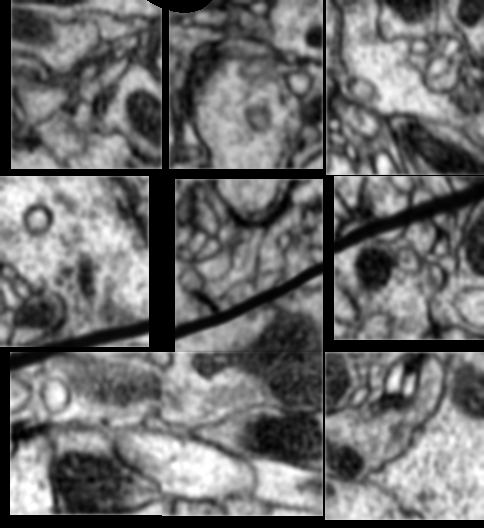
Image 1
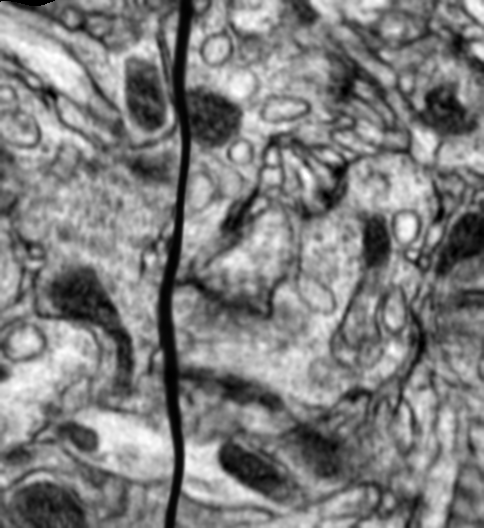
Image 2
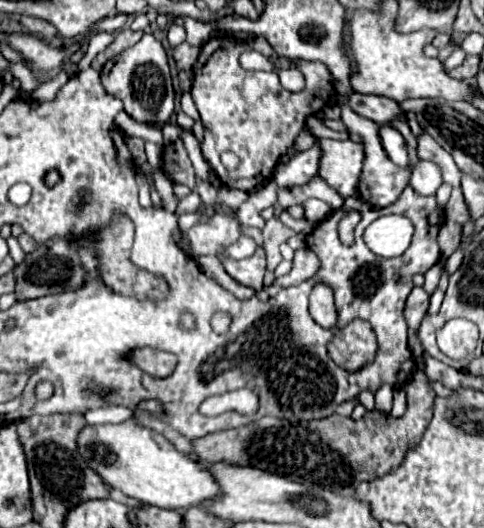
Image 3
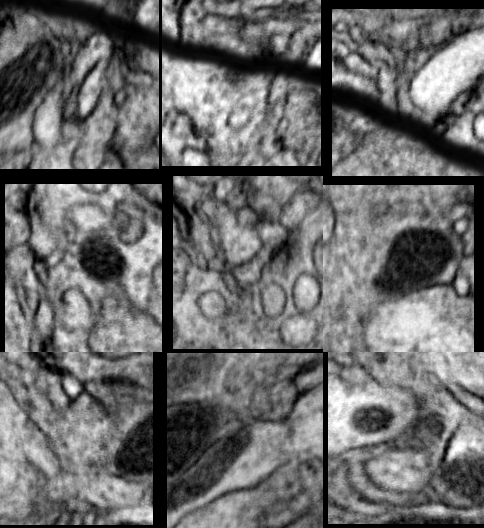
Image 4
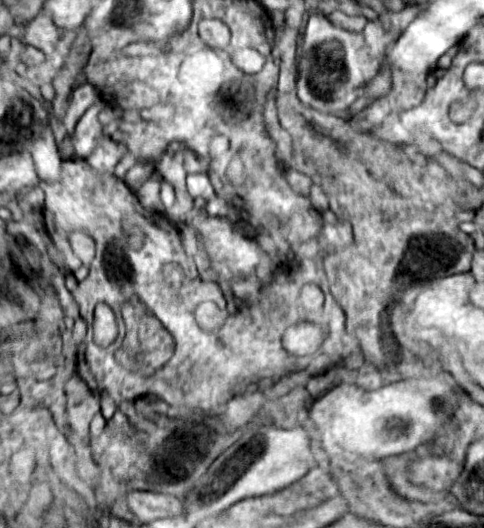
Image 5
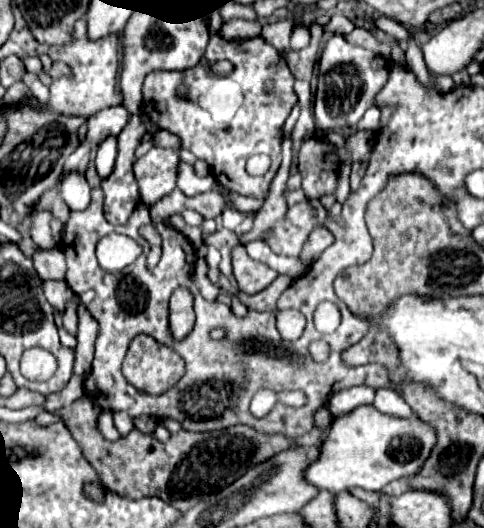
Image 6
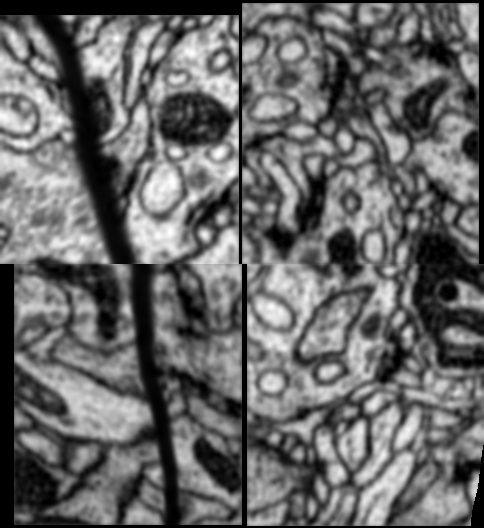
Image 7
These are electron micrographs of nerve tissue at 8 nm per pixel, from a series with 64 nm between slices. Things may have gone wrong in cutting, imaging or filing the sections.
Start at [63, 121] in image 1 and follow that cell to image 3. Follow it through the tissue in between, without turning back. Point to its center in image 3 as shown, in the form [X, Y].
[47, 91]

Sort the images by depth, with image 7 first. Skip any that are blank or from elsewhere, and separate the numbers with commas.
7, 2, 5, 4, 6, 3, 1

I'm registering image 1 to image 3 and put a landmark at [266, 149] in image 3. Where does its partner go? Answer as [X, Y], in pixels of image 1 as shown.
[275, 161]

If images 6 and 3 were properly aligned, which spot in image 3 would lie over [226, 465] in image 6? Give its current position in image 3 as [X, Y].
[291, 458]

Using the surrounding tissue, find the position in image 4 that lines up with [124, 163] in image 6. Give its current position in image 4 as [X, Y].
[104, 104]

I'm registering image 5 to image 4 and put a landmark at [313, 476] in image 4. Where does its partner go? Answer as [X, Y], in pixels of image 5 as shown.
[337, 487]

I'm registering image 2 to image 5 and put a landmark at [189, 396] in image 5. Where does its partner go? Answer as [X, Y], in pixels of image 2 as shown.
[314, 398]

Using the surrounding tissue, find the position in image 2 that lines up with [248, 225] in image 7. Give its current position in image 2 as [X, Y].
[282, 216]

